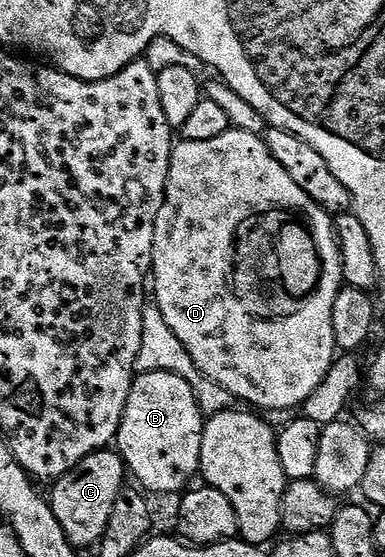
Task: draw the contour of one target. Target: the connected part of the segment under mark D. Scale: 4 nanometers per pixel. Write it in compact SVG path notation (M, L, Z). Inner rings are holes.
M265 152L265 168L241 168L241 174L239 174L239 176L237 176L237 174L235 174L235 176L223 176L223 174L227 174L227 172L209 172L209 174L221 174L221 176L209 176L209 194L195 194L195 192L201 192L201 188L199 188L199 186L207 186L207 184L203 184L203 182L205 182L205 180L207 180L207 178L201 178L201 174L199 174L199 176L197 176L197 174L199 174L199 172L187 172L187 170L181 170L181 168L177 168L177 166L175 166L175 165L174 165L174 164L173 164L173 163L170 163L170 164L169 164L169 176L168 176L168 177L167 177L167 187L166 187L166 188L165 188L165 200L164 200L164 201L163 201L163 207L162 207L162 208L161 208L161 212L160 212L160 213L159 213L159 215L158 215L158 216L157 216L157 220L156 220L156 221L155 221L155 235L154 235L154 236L153 236L153 252L152 252L152 253L151 253L151 273L150 273L150 277L151 277L151 278L152 278L152 279L153 279L153 282L154 282L154 278L155 278L155 298L153 298L153 302L154 302L154 305L157 305L157 306L159 306L159 308L160 308L160 310L161 310L161 314L162 314L162 315L163 315L163 316L164 316L164 318L165 318L165 322L166 322L166 323L167 323L167 325L168 325L168 326L169 326L169 328L171 328L171 329L172 329L172 330L173 330L173 335L174 335L174 336L177 336L177 338L178 338L178 339L179 339L179 340L181 340L181 343L183 343L183 344L184 344L184 346L185 346L185 351L187 351L187 352L189 352L189 356L191 356L191 357L192 357L192 360L193 360L193 364L195 364L195 365L196 365L196 366L197 366L197 368L198 368L198 369L199 369L199 370L200 370L200 372L201 372L201 373L203 373L203 374L204 374L204 376L205 376L205 377L208 377L208 378L209 378L209 380L211 380L211 381L213 381L213 382L216 382L216 383L217 383L217 384L219 384L219 385L220 385L220 386L221 386L221 388L222 388L222 389L223 389L223 391L224 391L224 392L226 392L226 393L227 393L227 394L228 394L228 395L229 395L229 394L230 394L230 393L231 393L231 394L232 394L232 396L233 396L233 397L235 397L235 398L240 398L240 400L241 400L241 401L243 401L243 402L240 402L240 403L243 403L243 404L246 404L246 405L247 405L247 406L248 406L248 407L251 407L251 408L258 408L258 409L259 409L259 410L260 410L260 411L263 411L263 410L291 410L291 409L293 409L293 408L294 408L294 406L299 406L299 405L301 405L301 404L302 404L302 402L307 402L307 401L309 401L309 400L310 400L310 398L311 398L311 401L312 401L312 399L314 399L314 398L315 398L315 397L316 397L316 395L318 395L318 393L319 393L319 385L320 385L320 384L321 384L321 380L325 380L325 376L326 376L326 375L327 375L327 373L328 373L328 372L329 372L329 368L330 368L330 367L331 367L331 366L332 366L332 364L334 364L334 362L335 362L335 360L336 360L336 357L337 357L337 347L336 347L336 344L335 344L335 337L334 337L334 336L333 336L333 304L334 304L334 303L335 303L335 301L336 301L336 300L337 300L337 296L338 296L338 295L339 295L339 291L340 291L340 290L342 290L342 289L343 289L343 287L344 287L344 285L345 285L345 283L344 283L344 278L343 278L343 274L342 274L342 256L341 256L341 254L340 254L340 242L339 242L339 239L337 239L337 237L336 237L336 223L335 223L335 222L334 222L334 221L333 221L333 218L332 218L332 215L330 215L330 214L328 214L328 213L327 213L327 211L326 211L326 210L323 210L323 209L321 209L321 208L320 208L320 207L319 207L319 205L318 205L318 204L316 204L316 202L314 202L314 200L313 200L313 199L311 199L311 197L310 197L310 196L309 196L309 192L301 192L301 187L300 187L300 186L299 186L299 185L297 185L297 183L296 183L296 182L294 182L294 180L293 180L293 176L289 176L289 172L285 172L285 168L281 168L281 164L277 164L277 160L273 160L273 152ZM247 202L263 202L263 204L277 204L277 206L271 206L271 208L265 208L265 210L261 210L261 212L251 212L251 214L249 214L249 216L247 216L247 218L245 218L245 220L243 220L243 222L241 222L241 224L239 224L239 232L237 232L237 212L239 212L239 210L237 210L237 206L247 206ZM307 220L311 220L311 224L313 224L313 232L315 232L315 238L317 238L317 244L319 244L319 248L321 248L321 252L323 252L323 262L325 262L325 264L327 264L327 266L329 266L329 268L333 268L333 264L337 264L337 274L335 274L335 276L333 276L333 274L331 274L331 278L327 278L327 276L325 276L325 278L323 278L323 286L321 286L321 288L319 288L319 290L321 290L321 292L325 292L325 294L321 294L321 296L329 296L329 298L311 298L311 310L307 310L307 312L305 312L305 314L303 314L303 316L299 316L299 318L297 318L297 322L291 322L291 320L289 320L289 324L287 324L287 322L281 322L281 324L279 324L279 328L275 328L275 316L273 316L273 314L271 314L271 312L269 312L269 308L267 308L267 306L265 306L265 298L263 298L263 294L257 294L257 292L253 292L253 294L251 294L251 292L249 292L249 290L247 290L247 288L249 288L249 284L261 284L261 282L263 282L263 274L271 274L271 272L273 272L273 270L275 270L275 260L281 260L281 258L283 258L283 256L281 256L281 254L283 254L283 252L281 252L281 246L283 246L283 232L285 232L285 230L291 230L291 226L293 226L293 230L299 230L299 228L301 228L301 226L303 226L303 224L305 224L305 222L307 222Z

